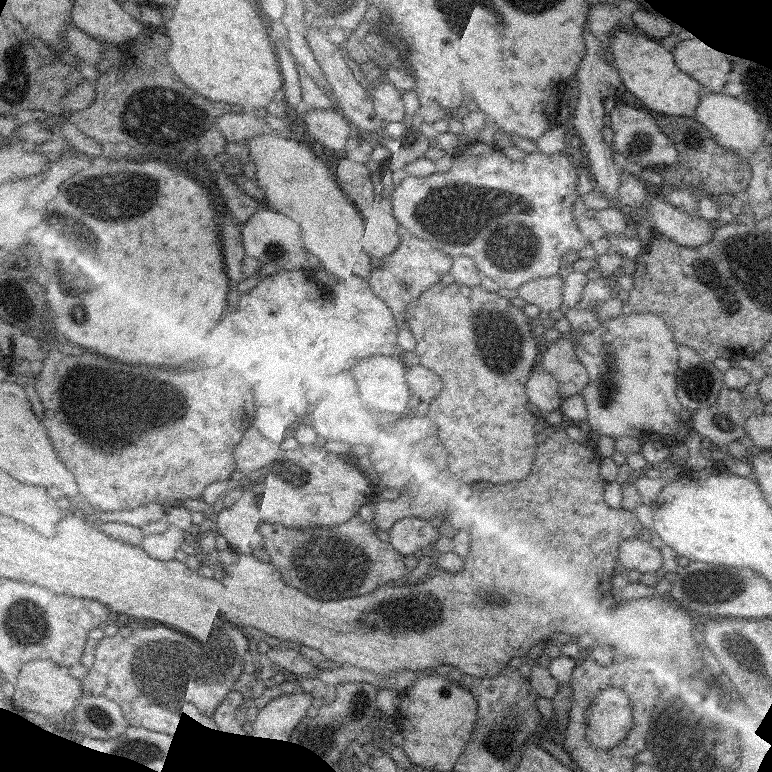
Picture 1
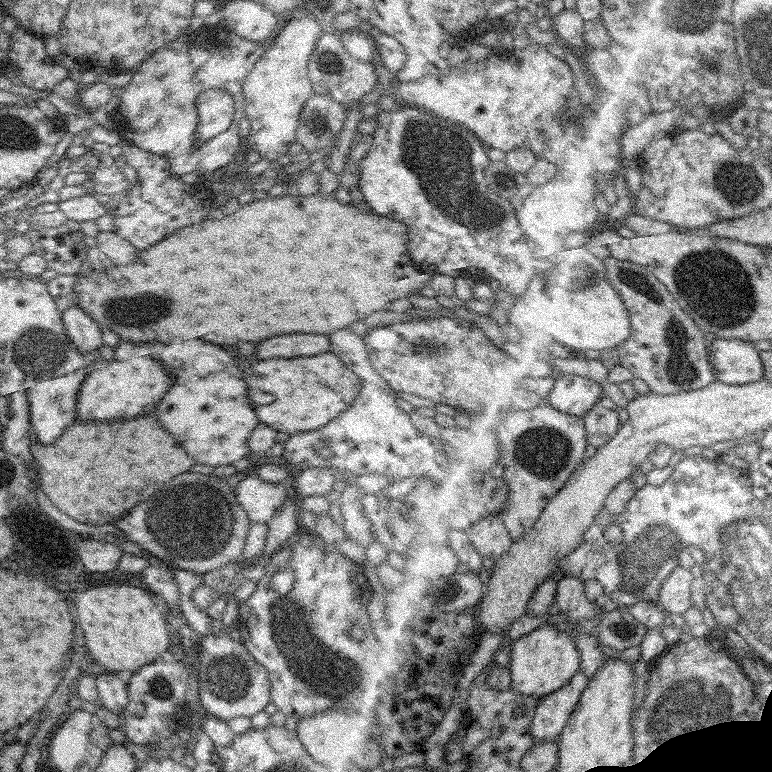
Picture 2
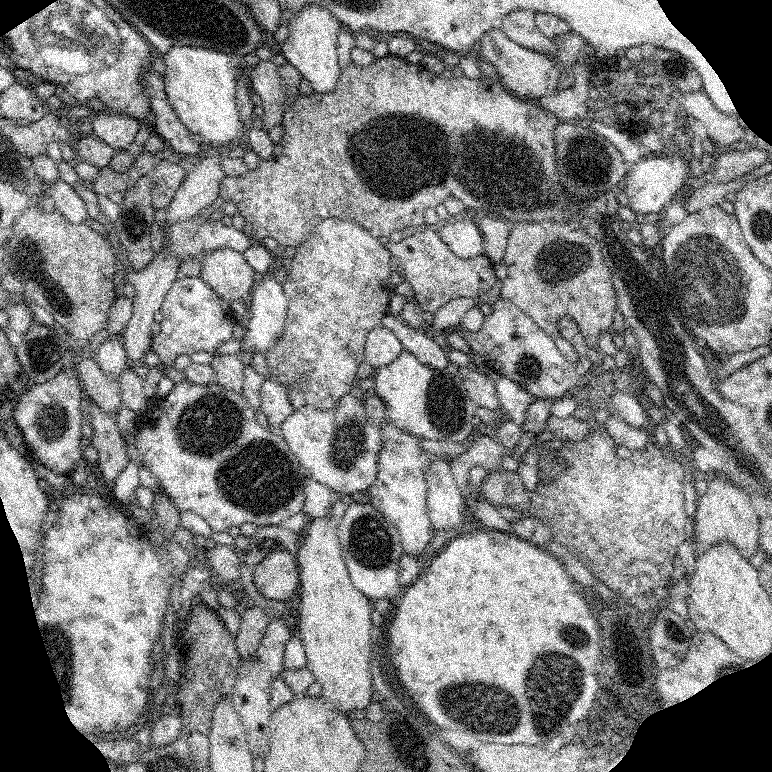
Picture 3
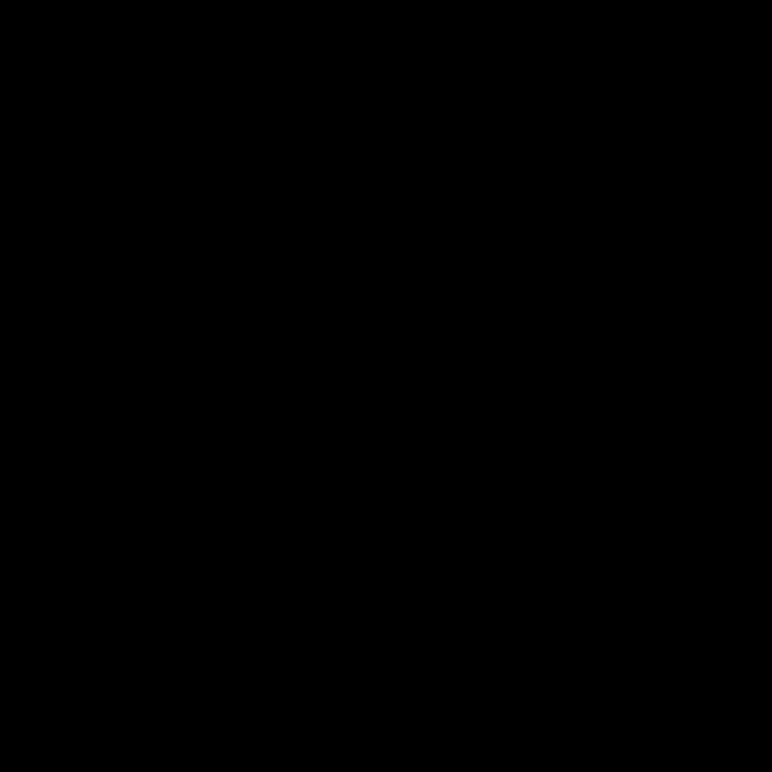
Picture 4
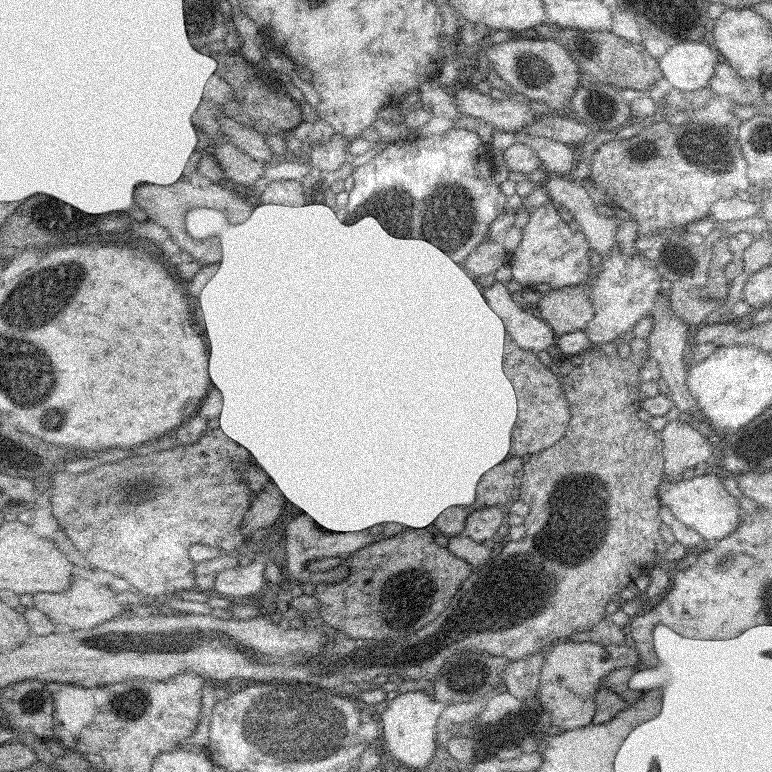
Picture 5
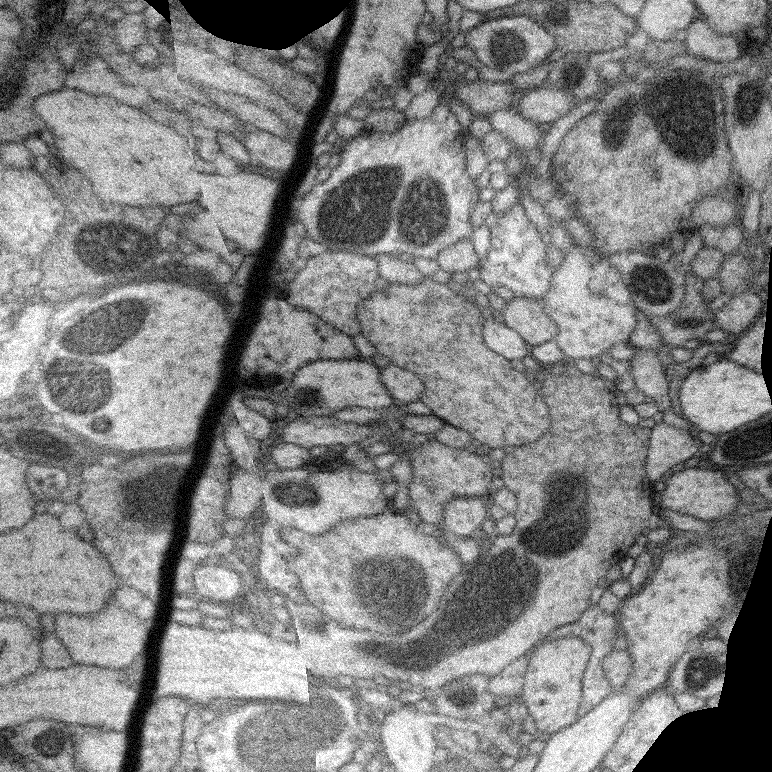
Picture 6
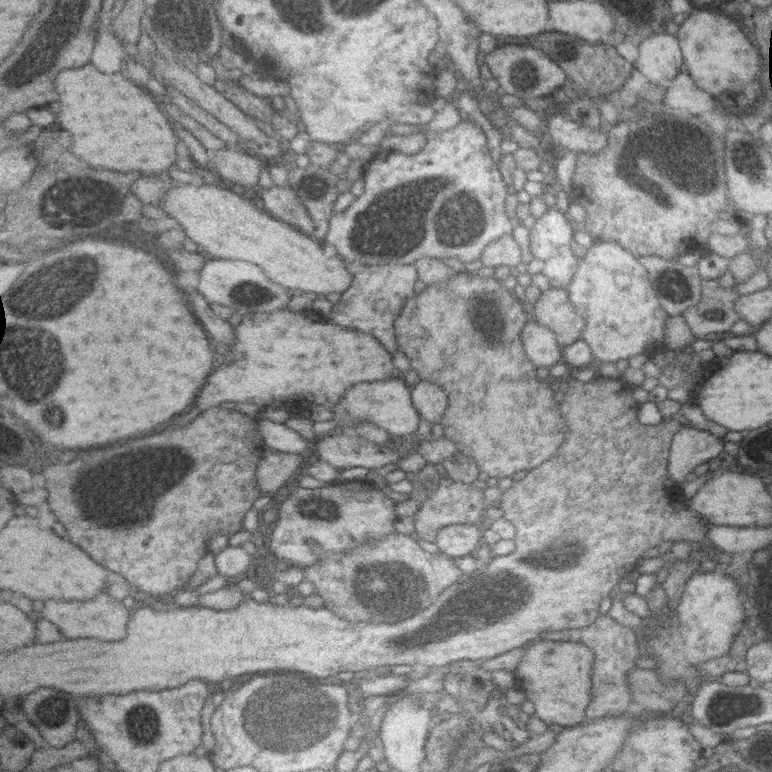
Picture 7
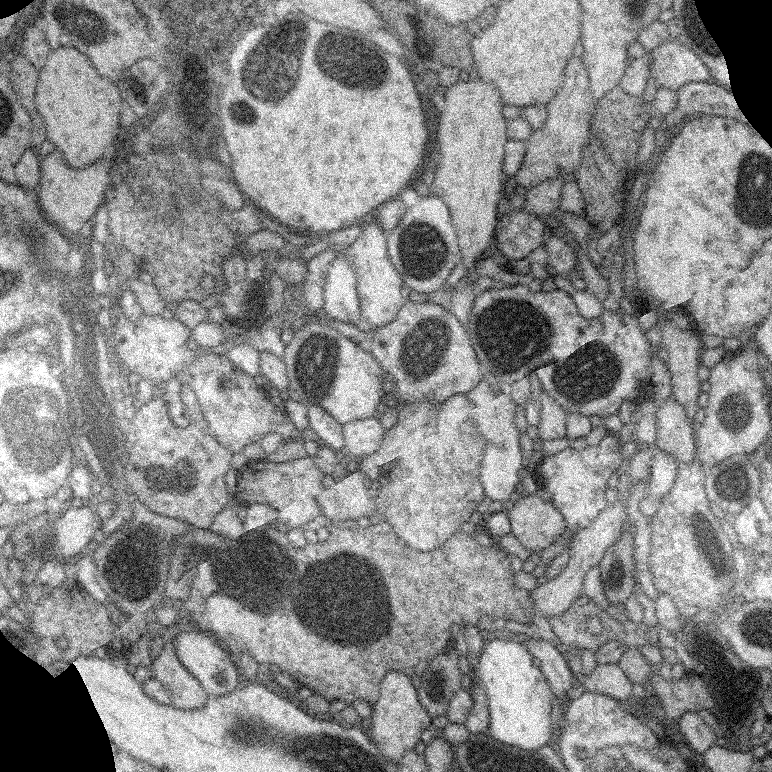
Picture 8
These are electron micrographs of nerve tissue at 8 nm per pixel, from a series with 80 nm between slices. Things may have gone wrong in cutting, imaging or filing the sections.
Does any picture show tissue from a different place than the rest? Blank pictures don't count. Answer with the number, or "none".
2

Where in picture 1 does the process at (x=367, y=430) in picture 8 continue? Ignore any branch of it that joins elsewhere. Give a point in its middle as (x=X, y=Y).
(x=425, y=384)

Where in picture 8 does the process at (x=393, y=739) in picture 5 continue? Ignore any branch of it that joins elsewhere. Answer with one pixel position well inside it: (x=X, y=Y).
(x=75, y=529)

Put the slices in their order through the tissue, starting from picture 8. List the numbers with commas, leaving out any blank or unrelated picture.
8, 3, 5, 6, 7, 1

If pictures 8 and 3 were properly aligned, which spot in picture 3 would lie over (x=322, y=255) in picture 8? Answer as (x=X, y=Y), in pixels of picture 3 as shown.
(x=463, y=514)

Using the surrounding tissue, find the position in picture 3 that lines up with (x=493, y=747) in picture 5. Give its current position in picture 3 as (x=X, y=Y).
(x=640, y=96)

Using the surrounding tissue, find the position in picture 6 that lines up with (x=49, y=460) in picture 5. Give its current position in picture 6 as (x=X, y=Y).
(x=91, y=454)

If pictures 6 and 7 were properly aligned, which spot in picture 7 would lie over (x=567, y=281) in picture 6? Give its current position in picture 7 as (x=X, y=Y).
(x=597, y=275)

